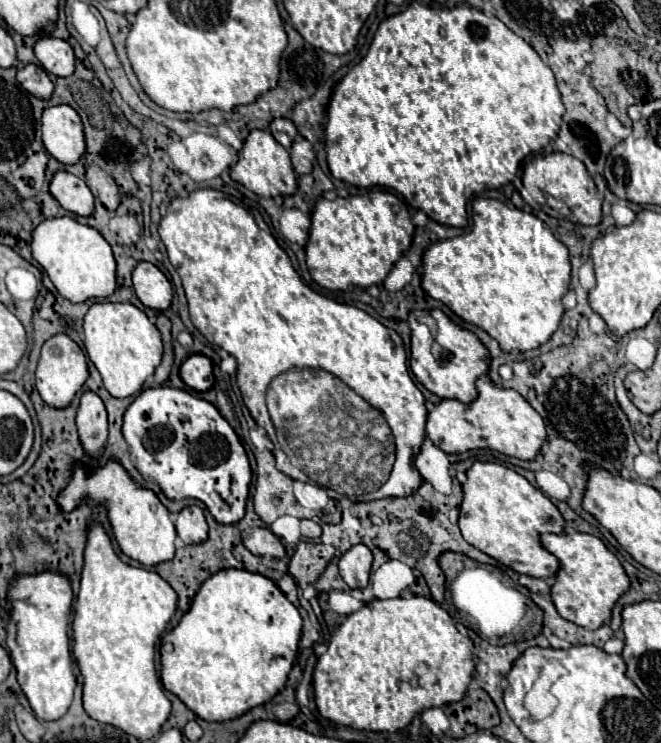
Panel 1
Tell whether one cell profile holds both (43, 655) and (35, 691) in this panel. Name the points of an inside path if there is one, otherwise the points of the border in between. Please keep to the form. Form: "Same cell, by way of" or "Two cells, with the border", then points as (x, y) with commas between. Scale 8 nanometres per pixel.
Same cell, by way of (33, 673)

